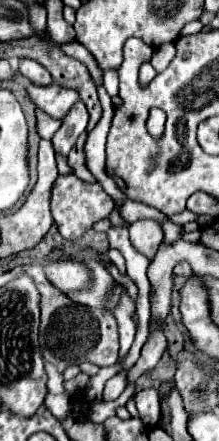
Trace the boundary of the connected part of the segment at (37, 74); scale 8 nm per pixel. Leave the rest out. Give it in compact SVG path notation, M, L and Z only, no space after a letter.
M22 58L22 60L18 62L18 70L20 70L22 76L26 76L30 82L34 82L34 84L38 84L38 86L48 86L48 84L52 84L50 72L48 72L42 64L38 64L38 62L34 62L34 60Z

